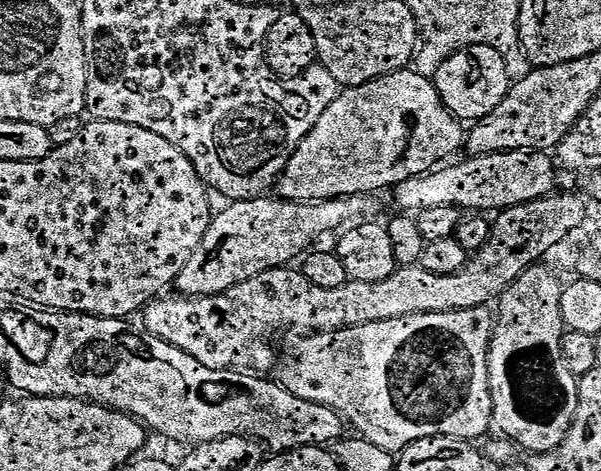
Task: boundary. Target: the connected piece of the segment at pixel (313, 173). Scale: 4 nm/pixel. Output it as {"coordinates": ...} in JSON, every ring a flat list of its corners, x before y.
{"coordinates":[[399,70,368,81,366,84,347,87,346,91,340,93,339,97,328,106,328,110,324,110,324,114,320,114,316,126,312,126,312,130,302,139,300,146,296,146,296,150,292,154,288,166,282,171,282,175,277,177,277,195,283,200,313,202,315,200,335,200,341,196,355,196,361,192,380,192,393,189,395,184,402,184,405,180,410,180,413,176,427,175,431,170,437,169,443,162,454,158,449,158,449,156,456,155,461,148,464,148,468,140,467,133,464,131,464,128,462,132,461,127,463,128,463,125,459,119,446,108,445,103,442,101,435,81,419,75,416,71,407,70,406,72,406,70]]}

